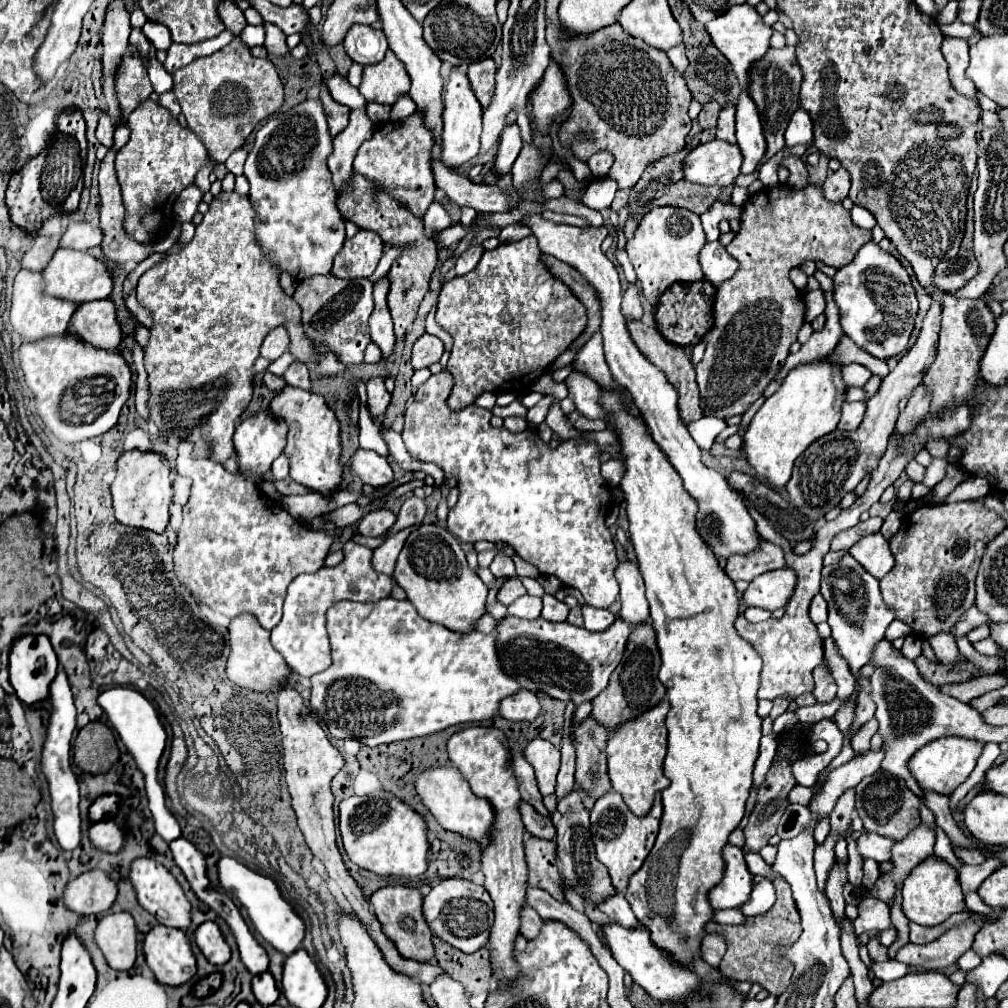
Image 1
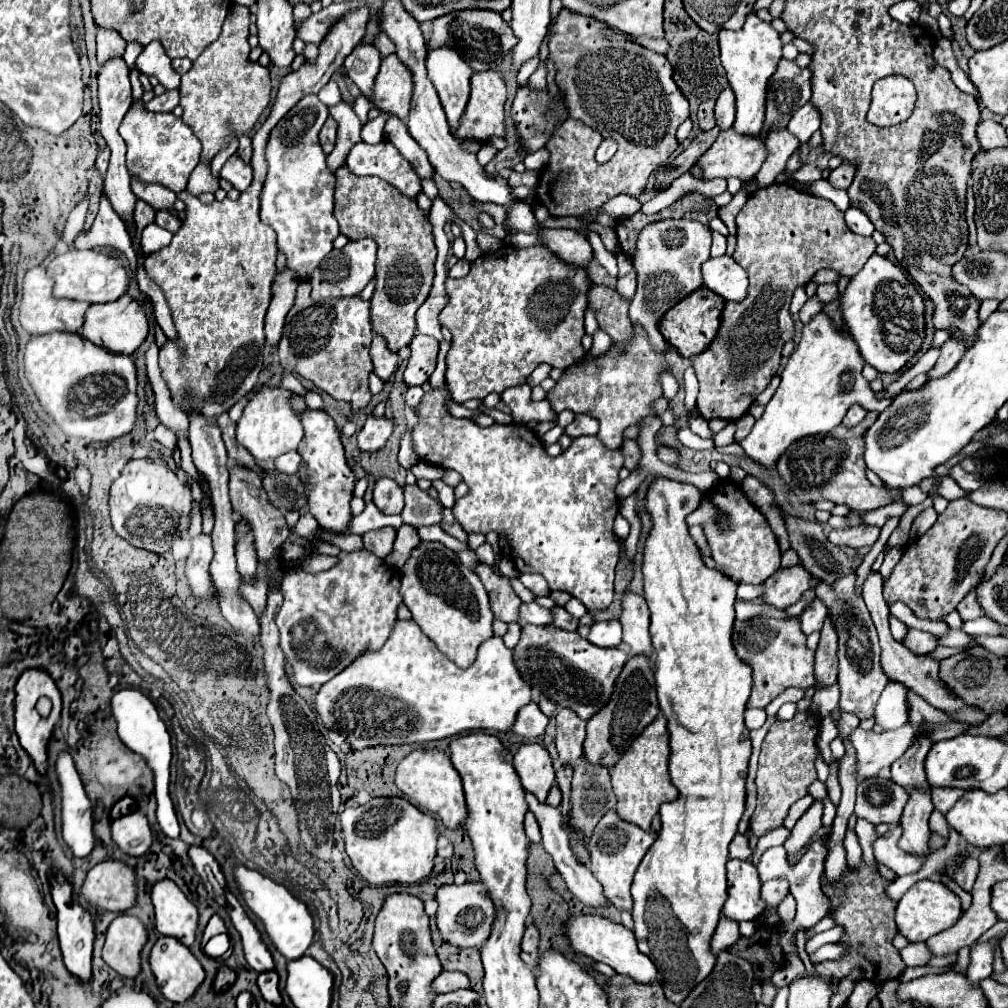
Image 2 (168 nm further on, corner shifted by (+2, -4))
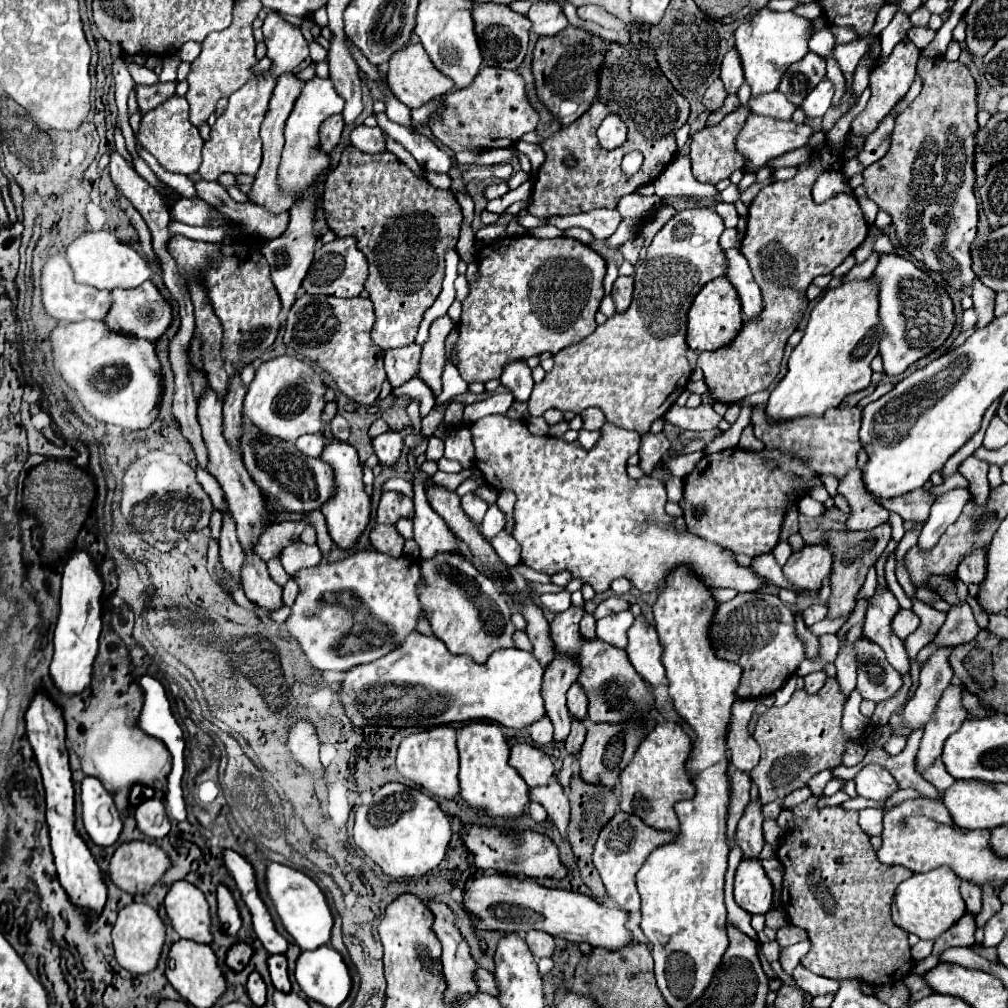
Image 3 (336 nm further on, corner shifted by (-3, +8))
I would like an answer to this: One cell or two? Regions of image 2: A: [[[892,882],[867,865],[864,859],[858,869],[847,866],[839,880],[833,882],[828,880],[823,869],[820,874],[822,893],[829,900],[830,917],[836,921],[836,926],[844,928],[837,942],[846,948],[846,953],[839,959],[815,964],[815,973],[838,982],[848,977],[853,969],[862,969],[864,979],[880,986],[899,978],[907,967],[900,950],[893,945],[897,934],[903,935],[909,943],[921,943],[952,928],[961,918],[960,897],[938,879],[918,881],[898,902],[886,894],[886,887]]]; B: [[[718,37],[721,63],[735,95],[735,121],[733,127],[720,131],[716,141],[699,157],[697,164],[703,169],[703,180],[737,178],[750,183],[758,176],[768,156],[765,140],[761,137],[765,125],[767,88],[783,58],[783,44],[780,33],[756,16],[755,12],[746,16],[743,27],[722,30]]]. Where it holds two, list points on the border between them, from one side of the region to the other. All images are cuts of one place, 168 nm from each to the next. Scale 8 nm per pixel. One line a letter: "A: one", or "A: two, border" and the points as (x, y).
A: two, border (897, 902), (894, 908), (893, 920), (898, 933)
B: two, border (733, 125), (738, 132), (743, 134), (760, 134)

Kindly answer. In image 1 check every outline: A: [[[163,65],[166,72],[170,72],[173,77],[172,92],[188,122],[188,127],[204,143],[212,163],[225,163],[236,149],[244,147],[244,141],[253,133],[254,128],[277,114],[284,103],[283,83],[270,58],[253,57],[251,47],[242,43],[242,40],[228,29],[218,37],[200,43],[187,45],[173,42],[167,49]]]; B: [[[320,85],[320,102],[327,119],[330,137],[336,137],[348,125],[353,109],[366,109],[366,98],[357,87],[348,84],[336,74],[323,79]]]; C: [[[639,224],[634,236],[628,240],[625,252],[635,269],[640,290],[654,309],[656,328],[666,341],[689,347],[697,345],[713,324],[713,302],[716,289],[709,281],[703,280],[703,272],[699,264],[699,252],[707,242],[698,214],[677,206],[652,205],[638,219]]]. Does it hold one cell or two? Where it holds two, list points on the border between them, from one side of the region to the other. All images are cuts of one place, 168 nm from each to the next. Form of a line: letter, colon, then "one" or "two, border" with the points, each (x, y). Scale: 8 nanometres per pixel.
A: two, border (235, 36), (218, 50), (194, 58), (188, 64), (176, 68), (170, 73)
B: two, border (324, 79), (329, 92), (351, 109)
C: two, border (702, 280), (674, 282), (658, 298), (654, 306)

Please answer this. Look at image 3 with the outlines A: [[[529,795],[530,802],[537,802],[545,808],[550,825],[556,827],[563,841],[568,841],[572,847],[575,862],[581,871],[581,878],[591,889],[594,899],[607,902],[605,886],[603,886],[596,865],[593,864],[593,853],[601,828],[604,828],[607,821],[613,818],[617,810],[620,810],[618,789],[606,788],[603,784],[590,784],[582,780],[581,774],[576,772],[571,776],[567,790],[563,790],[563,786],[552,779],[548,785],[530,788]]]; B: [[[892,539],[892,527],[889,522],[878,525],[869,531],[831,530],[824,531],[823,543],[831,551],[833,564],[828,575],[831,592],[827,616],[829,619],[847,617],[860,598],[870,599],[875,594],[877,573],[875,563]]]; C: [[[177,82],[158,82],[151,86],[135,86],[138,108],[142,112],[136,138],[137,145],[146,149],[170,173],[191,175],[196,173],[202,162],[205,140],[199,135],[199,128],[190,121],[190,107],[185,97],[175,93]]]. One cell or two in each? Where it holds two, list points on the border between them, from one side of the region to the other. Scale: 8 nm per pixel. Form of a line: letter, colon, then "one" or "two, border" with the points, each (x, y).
A: two, border (566, 790), (565, 793), (569, 801), (568, 842)
B: two, border (873, 566), (866, 572), (862, 585), (854, 597), (856, 601)
C: two, border (175, 95), (173, 94), (150, 110), (142, 112)

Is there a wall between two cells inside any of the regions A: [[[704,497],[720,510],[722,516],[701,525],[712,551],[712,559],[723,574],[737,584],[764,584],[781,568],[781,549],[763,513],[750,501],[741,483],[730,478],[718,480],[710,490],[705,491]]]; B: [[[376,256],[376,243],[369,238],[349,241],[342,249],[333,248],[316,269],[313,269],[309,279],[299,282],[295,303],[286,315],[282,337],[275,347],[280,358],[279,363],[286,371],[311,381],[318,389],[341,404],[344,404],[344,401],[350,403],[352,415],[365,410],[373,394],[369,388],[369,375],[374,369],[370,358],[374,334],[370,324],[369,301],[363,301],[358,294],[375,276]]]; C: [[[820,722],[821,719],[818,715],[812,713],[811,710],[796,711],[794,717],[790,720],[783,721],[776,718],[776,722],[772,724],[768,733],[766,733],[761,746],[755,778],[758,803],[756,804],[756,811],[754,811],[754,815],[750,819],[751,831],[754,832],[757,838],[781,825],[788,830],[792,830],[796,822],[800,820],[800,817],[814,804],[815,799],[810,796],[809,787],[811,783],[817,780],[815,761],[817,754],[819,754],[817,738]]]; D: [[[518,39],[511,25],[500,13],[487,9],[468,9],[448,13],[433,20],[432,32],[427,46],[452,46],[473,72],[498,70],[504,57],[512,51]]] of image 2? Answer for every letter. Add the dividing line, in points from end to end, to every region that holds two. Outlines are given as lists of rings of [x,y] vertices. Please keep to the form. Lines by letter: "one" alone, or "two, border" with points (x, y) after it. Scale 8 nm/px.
A: one
B: two, border (307, 280), (310, 286), (310, 295), (316, 300), (328, 297), (357, 296)
C: two, border (808, 794), (799, 798), (787, 810), (781, 822), (782, 824)
D: one

